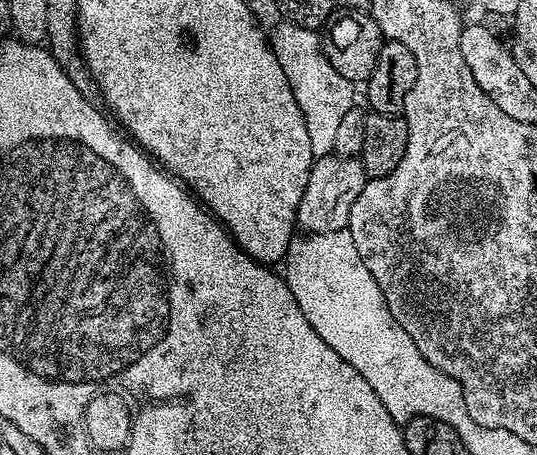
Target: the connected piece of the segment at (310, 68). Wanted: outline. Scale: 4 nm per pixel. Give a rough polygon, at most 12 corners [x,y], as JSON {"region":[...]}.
{"region":[[315,30],[269,33],[313,153],[333,147],[355,85]]}

